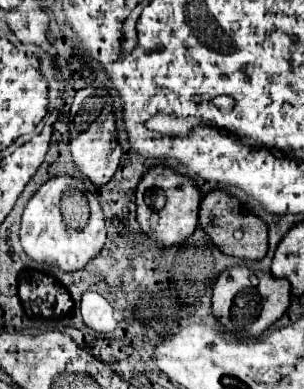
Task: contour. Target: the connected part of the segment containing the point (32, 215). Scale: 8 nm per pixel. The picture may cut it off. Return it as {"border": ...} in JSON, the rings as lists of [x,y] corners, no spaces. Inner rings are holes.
{"border":[[[56,175],[48,179],[28,201],[24,215],[22,215],[22,229],[20,229],[20,241],[28,257],[32,257],[38,263],[58,265],[62,271],[78,271],[86,267],[86,263],[98,255],[106,241],[106,225],[104,225],[104,213],[98,203],[98,199],[88,193],[90,197],[90,219],[84,225],[84,229],[72,229],[64,225],[64,217],[60,213],[60,197],[68,185],[82,185],[82,179],[70,177],[70,175]]]}

